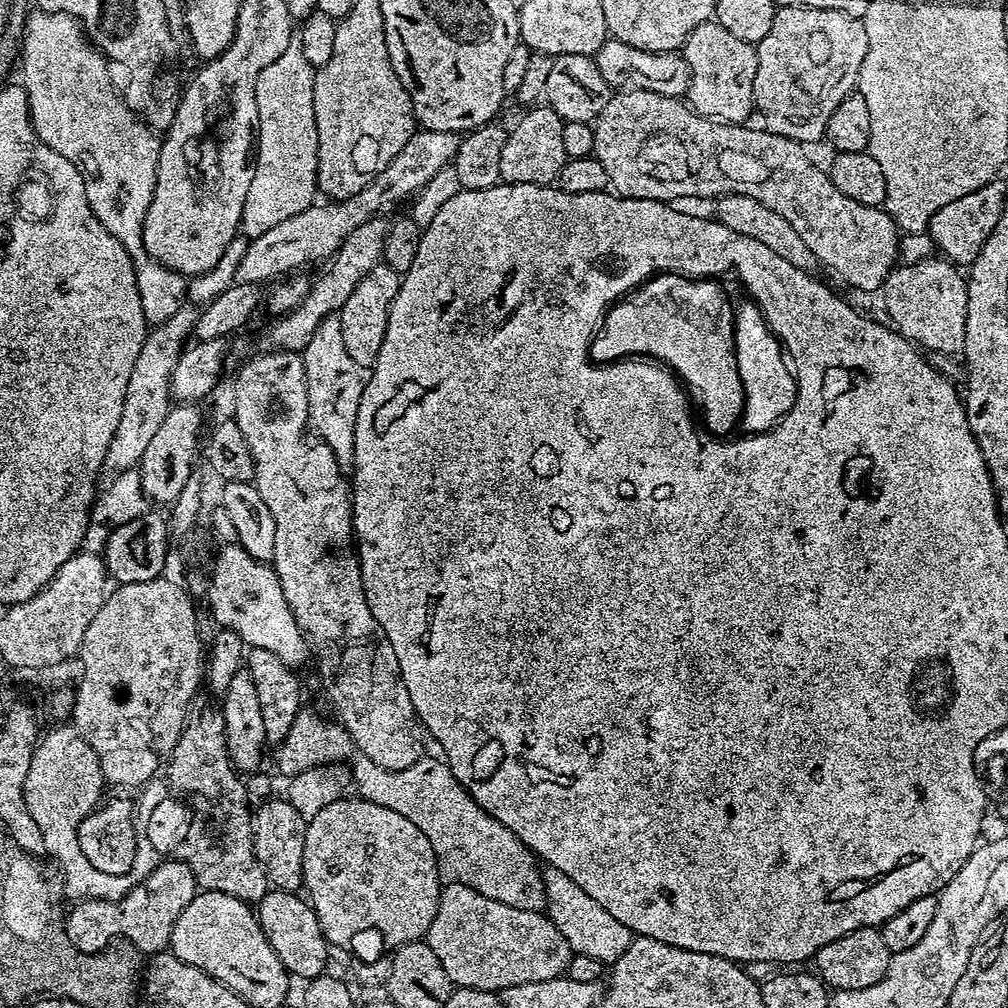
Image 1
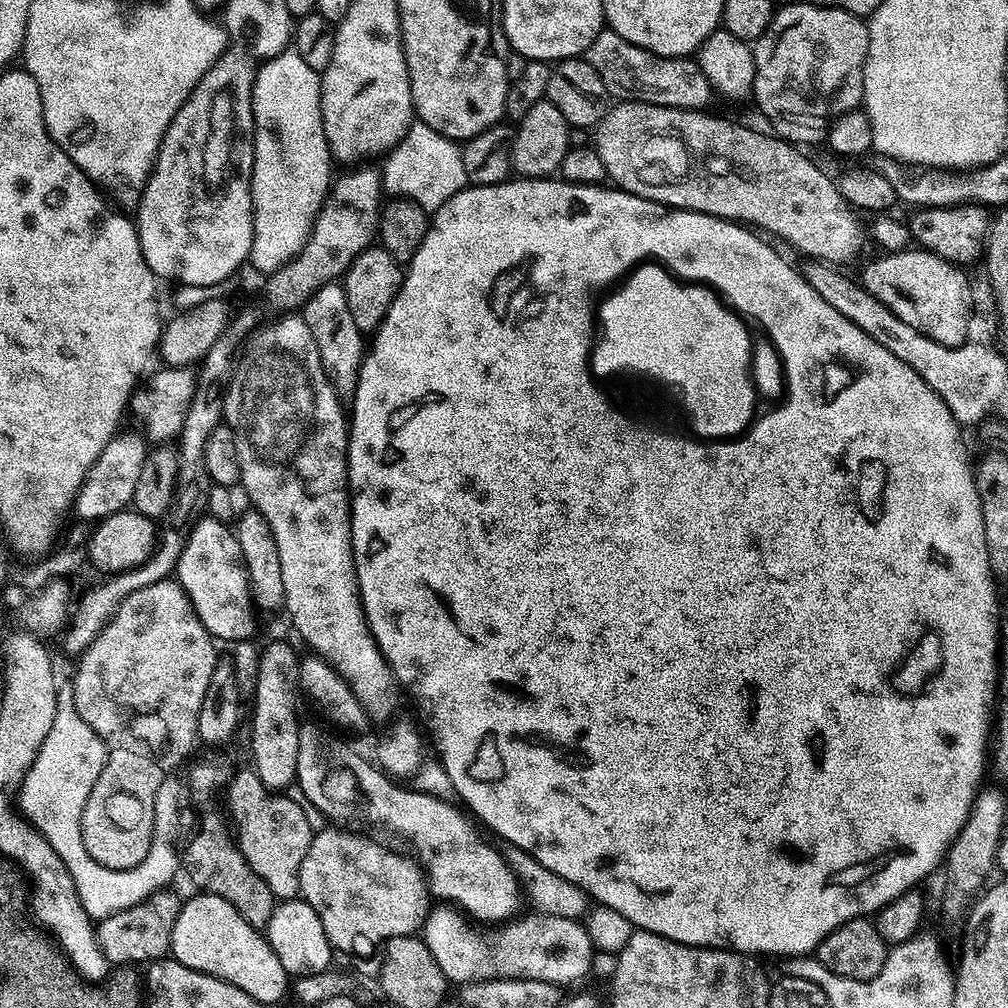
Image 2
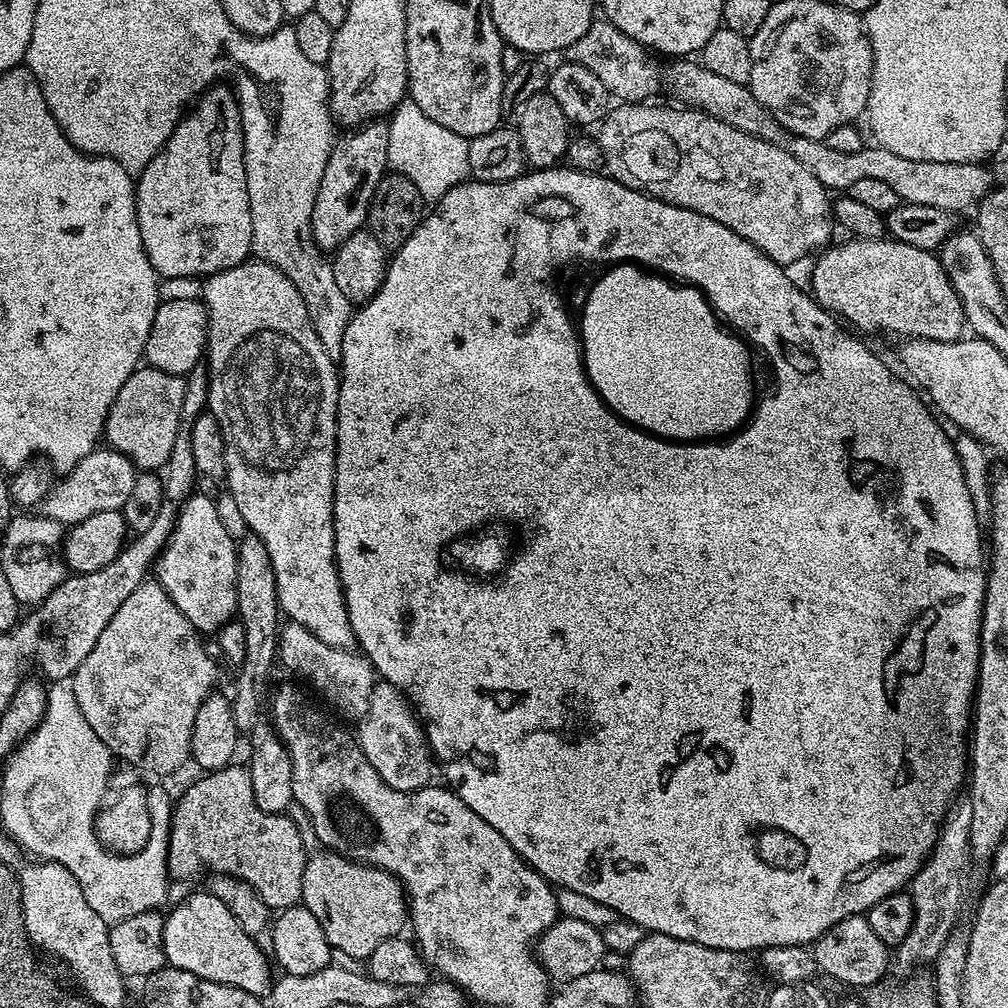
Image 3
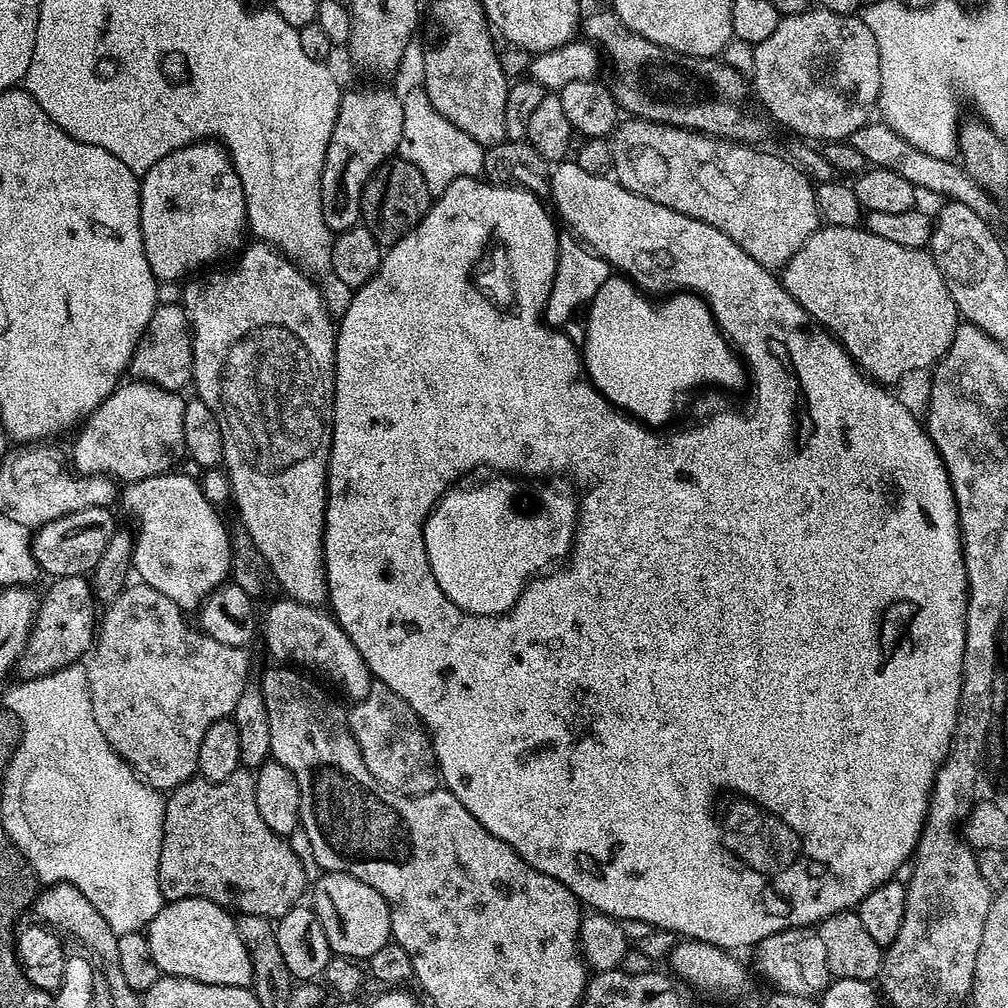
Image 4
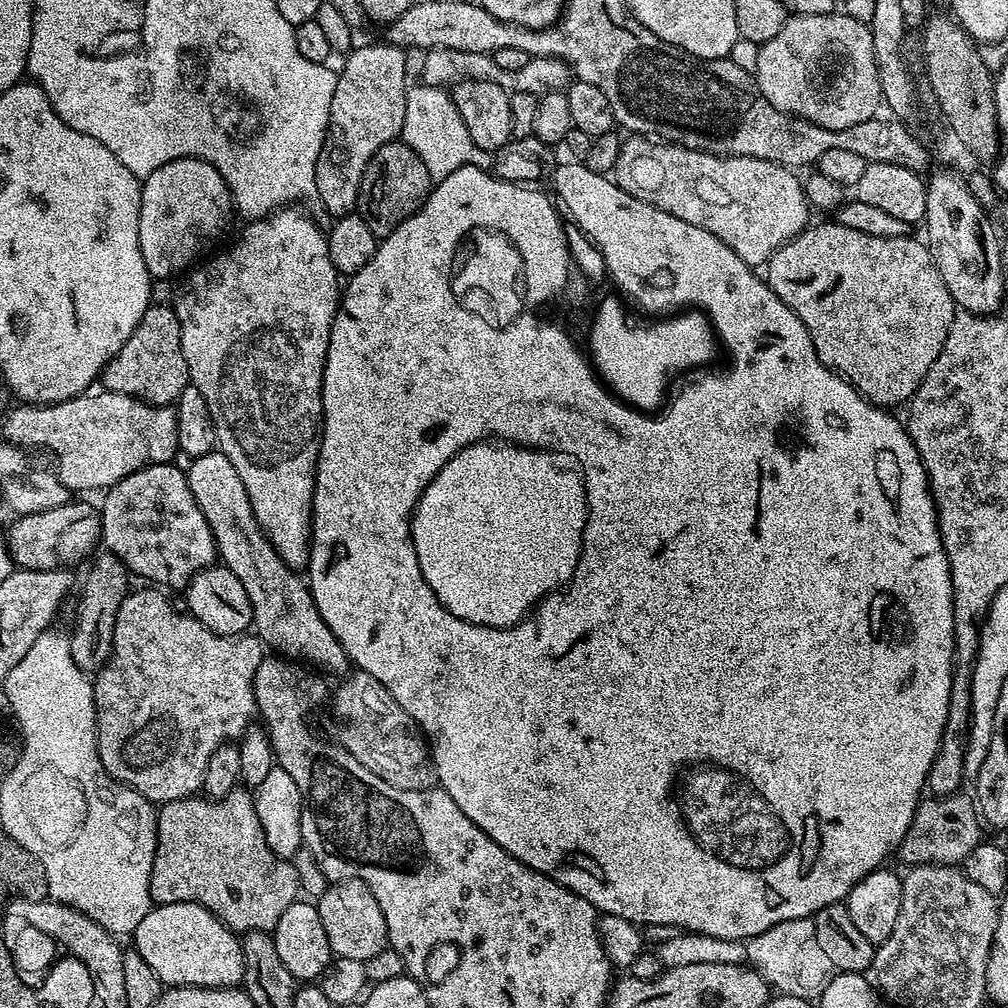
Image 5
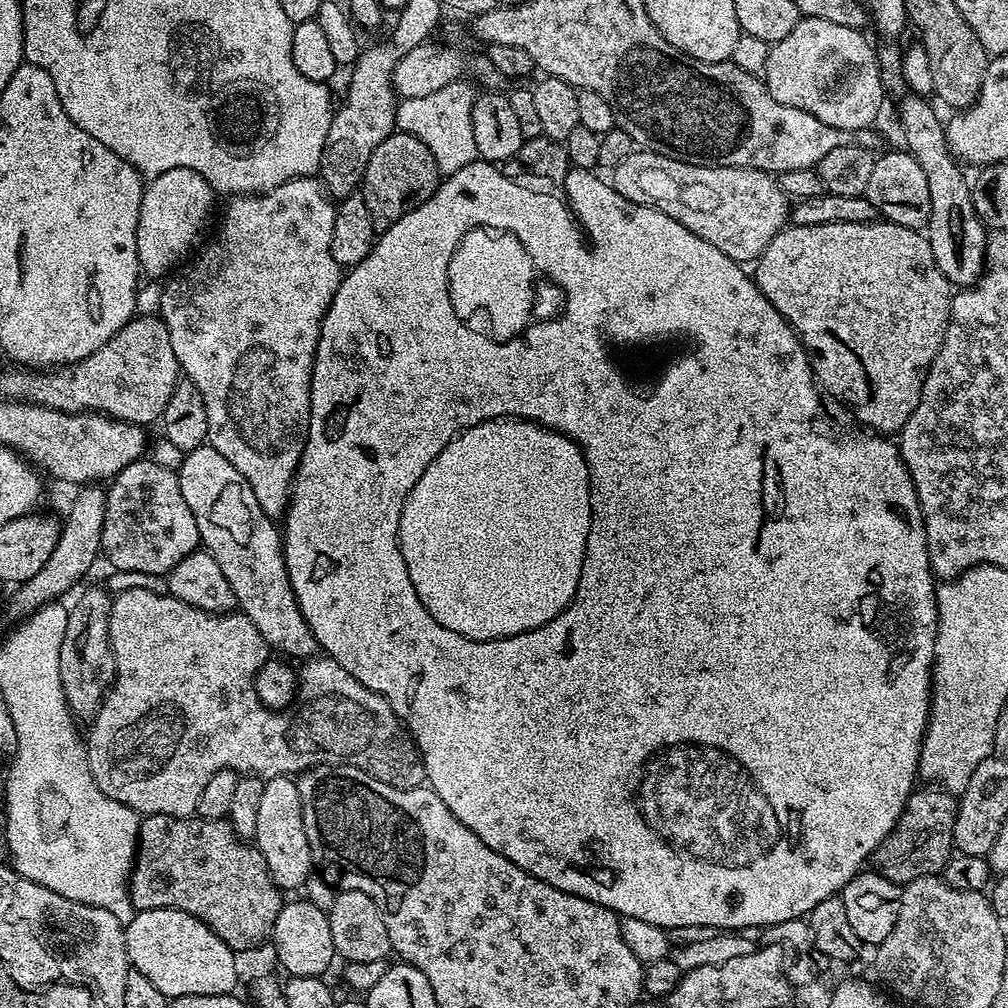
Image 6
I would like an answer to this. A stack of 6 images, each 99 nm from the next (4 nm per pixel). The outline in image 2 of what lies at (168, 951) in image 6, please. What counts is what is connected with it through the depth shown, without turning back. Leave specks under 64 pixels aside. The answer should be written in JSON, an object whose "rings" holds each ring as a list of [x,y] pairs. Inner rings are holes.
{"rings":[[[207,894],[195,895],[181,903],[178,922],[174,922],[171,959],[238,986],[238,990],[250,994],[262,1006],[278,1003],[284,991],[289,991],[290,977],[261,929],[252,928],[230,902]]]}

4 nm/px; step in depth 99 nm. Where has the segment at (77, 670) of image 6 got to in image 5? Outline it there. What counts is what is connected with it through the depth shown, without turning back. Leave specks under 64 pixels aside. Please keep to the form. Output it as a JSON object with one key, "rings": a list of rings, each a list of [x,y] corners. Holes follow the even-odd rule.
{"rings":[[[104,550],[91,561],[91,564],[92,569],[89,570],[88,577],[85,578],[84,585],[80,588],[80,606],[76,610],[76,629],[68,636],[68,653],[72,655],[81,672],[85,674],[99,673],[100,669],[108,663],[108,658],[112,655],[112,639],[118,610],[130,591],[128,567],[117,556]]]}

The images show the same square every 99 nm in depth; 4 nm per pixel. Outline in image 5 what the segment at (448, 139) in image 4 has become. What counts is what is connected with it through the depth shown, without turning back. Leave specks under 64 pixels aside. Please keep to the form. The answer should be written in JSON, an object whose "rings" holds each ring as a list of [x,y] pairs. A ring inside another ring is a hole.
{"rings":[[[425,84],[413,86],[406,91],[405,120],[400,138],[422,158],[433,181],[444,180],[454,170],[464,168],[468,164],[487,169],[492,162],[491,155],[478,147],[471,138],[451,95],[441,88]]]}

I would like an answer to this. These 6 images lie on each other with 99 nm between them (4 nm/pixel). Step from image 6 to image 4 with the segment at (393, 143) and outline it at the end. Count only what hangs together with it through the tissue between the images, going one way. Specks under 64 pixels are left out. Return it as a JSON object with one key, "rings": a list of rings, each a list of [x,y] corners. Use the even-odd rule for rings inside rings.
{"rings":[[[388,158],[377,166],[372,177],[365,182],[364,193],[361,194],[360,220],[363,227],[374,234],[381,249],[387,250],[406,234],[410,234],[410,230],[414,230],[418,222],[422,222],[433,199],[433,192],[427,188],[417,166],[401,158]]]}

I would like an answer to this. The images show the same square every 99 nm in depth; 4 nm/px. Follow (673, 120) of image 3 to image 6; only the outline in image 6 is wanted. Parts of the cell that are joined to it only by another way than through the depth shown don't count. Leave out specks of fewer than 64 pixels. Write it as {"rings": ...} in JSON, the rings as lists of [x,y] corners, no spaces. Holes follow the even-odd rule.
{"rings":[[[634,150],[611,176],[610,183],[619,196],[666,213],[737,262],[755,261],[790,220],[790,200],[779,179],[759,168],[718,168]]]}

